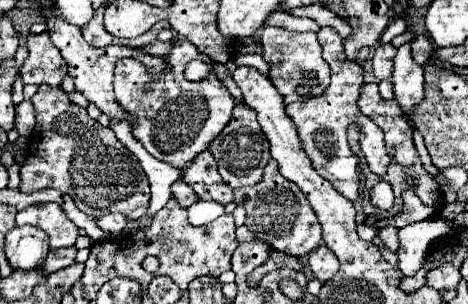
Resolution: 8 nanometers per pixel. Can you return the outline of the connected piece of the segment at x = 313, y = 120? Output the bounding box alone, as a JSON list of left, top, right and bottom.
[287,28,375,174]

